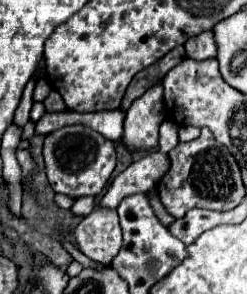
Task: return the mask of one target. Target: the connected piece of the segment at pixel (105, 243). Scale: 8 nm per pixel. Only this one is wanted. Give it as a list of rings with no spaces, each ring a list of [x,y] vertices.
[[[93,210],[73,230],[77,248],[95,262],[109,264],[121,248],[121,226],[115,210]]]

